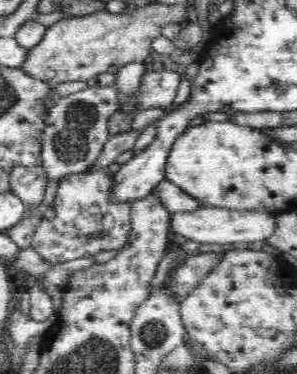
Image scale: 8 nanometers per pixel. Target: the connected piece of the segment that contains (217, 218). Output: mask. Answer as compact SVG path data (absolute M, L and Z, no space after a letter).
M201 207L196 211L170 215L168 226L180 237L196 243L254 243L267 240L276 229L275 215L269 213L239 213L237 210L218 210L216 207Z

